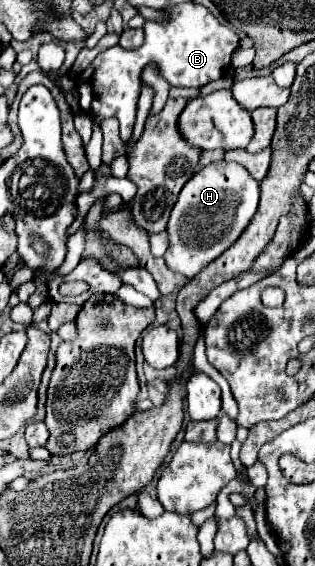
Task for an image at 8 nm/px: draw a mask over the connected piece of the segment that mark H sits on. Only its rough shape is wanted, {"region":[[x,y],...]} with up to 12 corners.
{"region":[[215,162],[183,186],[167,266],[191,280],[251,222],[259,182]]}

